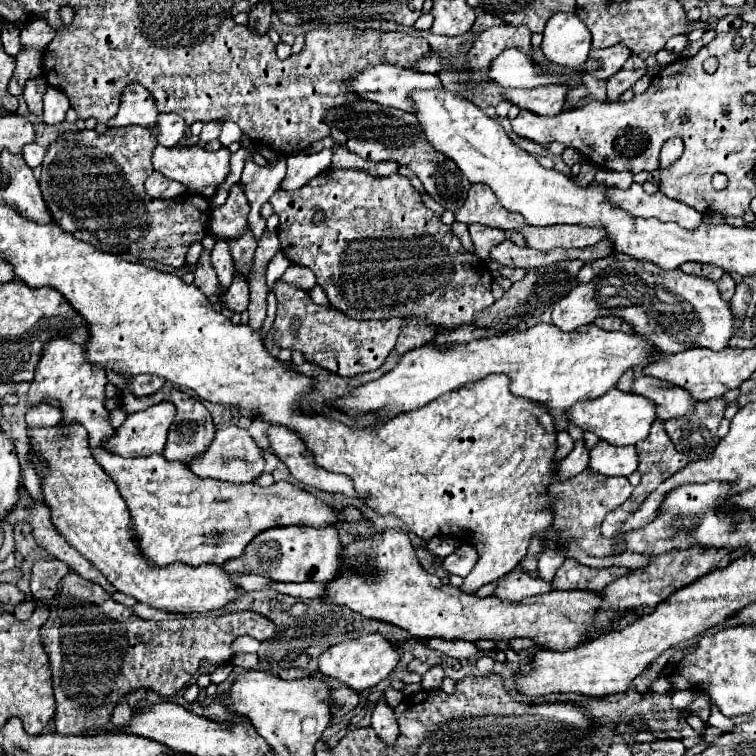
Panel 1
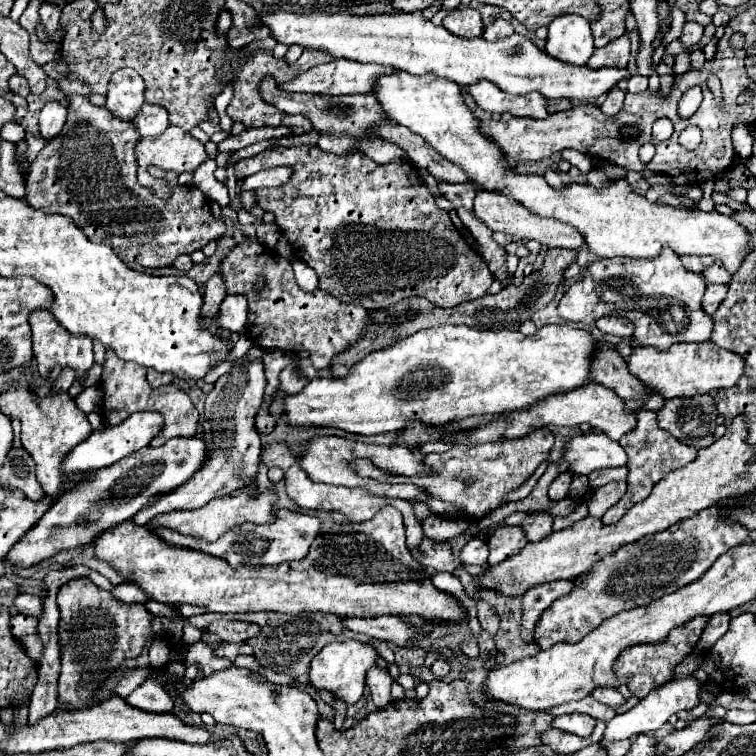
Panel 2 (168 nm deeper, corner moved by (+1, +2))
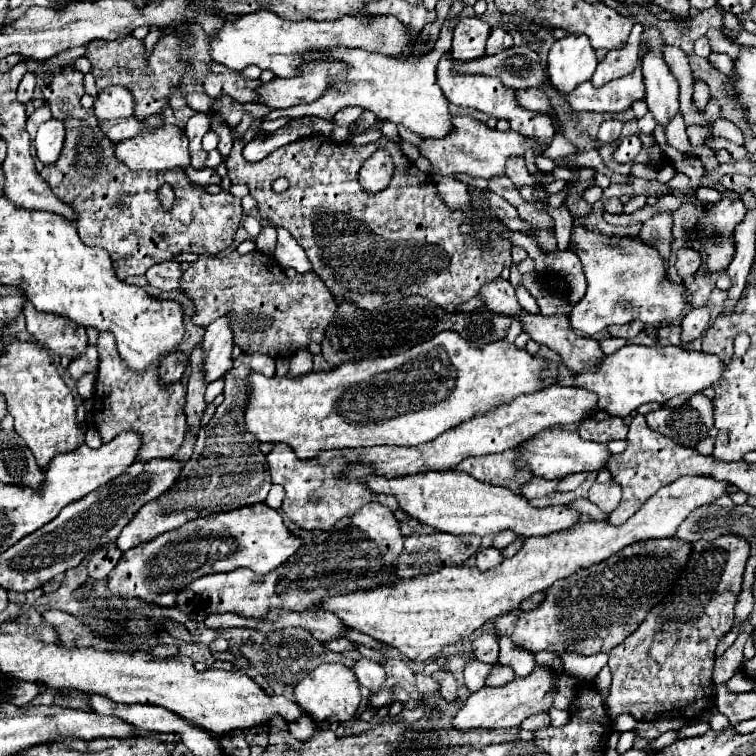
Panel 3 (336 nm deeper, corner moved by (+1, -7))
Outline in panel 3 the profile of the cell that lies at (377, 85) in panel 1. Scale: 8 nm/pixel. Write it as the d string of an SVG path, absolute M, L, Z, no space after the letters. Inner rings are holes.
M325 61L307 65L301 77L273 77L259 89L259 101L271 109L285 109L301 103L317 101L335 81L347 77L347 63Z

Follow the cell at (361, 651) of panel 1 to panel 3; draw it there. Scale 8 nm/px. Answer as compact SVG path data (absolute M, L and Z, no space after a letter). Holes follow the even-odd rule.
M323 663L315 667L301 683L297 683L295 703L317 721L349 721L361 703L361 685L353 667L347 667L343 663Z

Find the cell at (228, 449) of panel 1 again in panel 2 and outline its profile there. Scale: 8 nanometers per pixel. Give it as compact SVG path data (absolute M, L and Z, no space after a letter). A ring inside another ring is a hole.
M171 438L161 448L145 446L135 454L115 462L109 468L95 470L95 474L87 476L79 488L61 496L49 510L47 516L7 552L3 562L11 564L13 568L29 568L35 566L63 550L75 550L81 546L91 546L93 536L105 532L107 528L115 528L123 520L131 520L135 512L139 512L151 498L171 492L179 484L187 482L205 460L205 442L197 438Z

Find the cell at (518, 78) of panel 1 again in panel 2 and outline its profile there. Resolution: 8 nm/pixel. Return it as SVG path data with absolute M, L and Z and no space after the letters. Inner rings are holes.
M421 10L407 14L369 14L353 16L347 12L271 12L259 14L259 24L267 26L271 36L279 44L299 44L303 50L321 50L331 58L347 58L357 62L375 62L391 66L397 70L407 70L415 76L435 74L457 82L459 86L469 86L481 78L497 84L509 94L527 94L539 92L547 100L569 98L569 100L593 100L601 94L607 94L623 78L629 76L621 68L599 68L591 70L587 66L567 64L557 58L551 58L539 50L531 38L521 34L511 34L505 40L487 42L483 38L465 40L453 36L443 26L431 24L425 20Z

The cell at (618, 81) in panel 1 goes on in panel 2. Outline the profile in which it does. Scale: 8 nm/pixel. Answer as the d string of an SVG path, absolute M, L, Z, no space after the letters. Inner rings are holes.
M613 88L613 90L607 94L607 100L605 100L603 106L601 106L603 114L605 114L607 118L615 118L615 116L619 114L621 106L623 106L623 98L625 98L625 94L623 94L619 88Z

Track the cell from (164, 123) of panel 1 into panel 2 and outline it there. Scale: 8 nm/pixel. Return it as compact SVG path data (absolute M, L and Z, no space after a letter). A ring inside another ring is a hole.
M145 102L143 108L139 108L139 116L135 116L131 124L135 124L135 130L139 132L139 136L157 136L169 126L167 110Z

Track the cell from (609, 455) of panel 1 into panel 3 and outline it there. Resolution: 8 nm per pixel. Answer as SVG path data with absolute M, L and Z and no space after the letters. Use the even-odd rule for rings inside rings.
M553 429L551 433L539 433L539 437L533 437L531 441L527 441L527 445L521 445L521 449L523 449L523 455L521 455L523 465L529 463L531 471L535 471L537 477L543 477L543 479L561 479L571 473L599 471L607 467L607 461L613 457L605 443L585 441L581 439L579 433L567 431L567 429Z

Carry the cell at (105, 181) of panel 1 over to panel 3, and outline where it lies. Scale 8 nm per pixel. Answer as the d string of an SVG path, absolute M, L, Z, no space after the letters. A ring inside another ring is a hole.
M63 69L57 75L47 75L43 97L53 117L65 123L67 137L59 159L45 165L39 173L49 183L53 195L75 211L81 241L89 247L107 249L119 279L145 275L155 263L169 261L181 253L217 255L227 249L243 215L241 201L227 191L211 195L201 187L193 187L183 169L167 173L129 171L117 159L115 143L101 131L93 109L81 107L83 95L83 75L79 71ZM163 183L169 183L175 191L175 207L169 213L161 209L155 195Z

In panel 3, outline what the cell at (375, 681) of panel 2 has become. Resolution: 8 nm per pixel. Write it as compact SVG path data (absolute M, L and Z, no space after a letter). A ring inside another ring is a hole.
M361 659L361 661L357 661L357 663L353 665L353 669L355 669L355 675L357 675L359 683L361 683L365 689L369 689L371 693L379 691L379 689L383 687L385 679L387 679L385 669L383 669L379 663L371 661L371 659Z

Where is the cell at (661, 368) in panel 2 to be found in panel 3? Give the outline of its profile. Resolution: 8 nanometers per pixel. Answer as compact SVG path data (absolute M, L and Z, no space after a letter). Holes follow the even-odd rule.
M625 345L613 355L603 357L603 365L595 373L579 373L575 377L577 387L585 387L599 395L599 409L615 417L627 417L645 403L663 403L675 395L695 395L703 389L719 383L727 367L713 353L689 351L681 345L645 347Z

